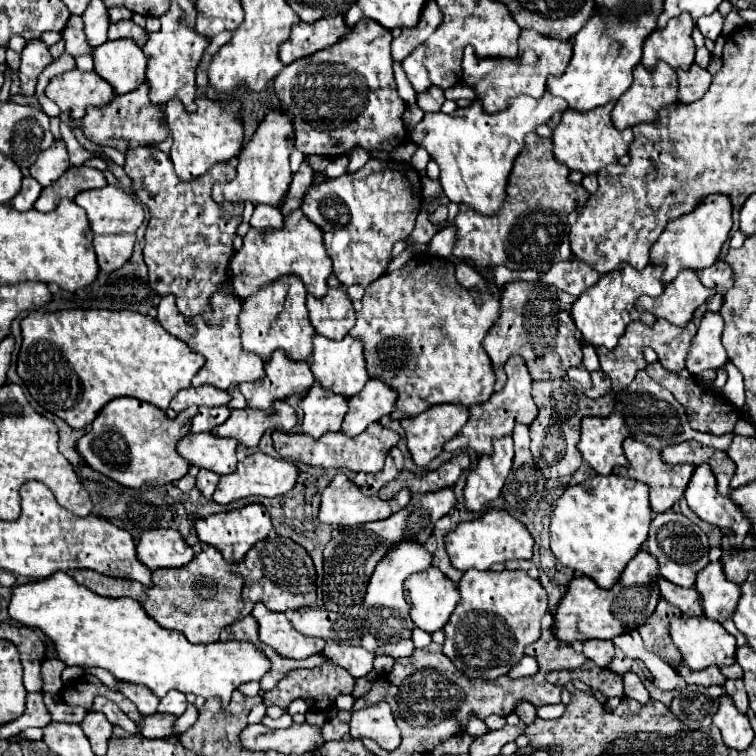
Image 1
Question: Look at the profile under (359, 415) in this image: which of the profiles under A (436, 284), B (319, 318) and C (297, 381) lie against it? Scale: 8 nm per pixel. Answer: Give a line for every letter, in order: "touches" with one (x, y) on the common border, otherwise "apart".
A: touches (388, 387)
B: apart
C: apart

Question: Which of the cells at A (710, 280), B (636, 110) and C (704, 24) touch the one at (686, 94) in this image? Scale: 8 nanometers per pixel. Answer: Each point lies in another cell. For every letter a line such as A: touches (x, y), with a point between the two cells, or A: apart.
A: apart
B: touches (677, 86)
C: apart

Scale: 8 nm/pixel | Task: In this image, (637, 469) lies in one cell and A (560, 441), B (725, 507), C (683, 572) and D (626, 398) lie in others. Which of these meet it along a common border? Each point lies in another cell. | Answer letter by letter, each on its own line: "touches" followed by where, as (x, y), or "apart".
A: apart
B: touches (688, 482)
C: touches (663, 511)
D: touches (637, 440)

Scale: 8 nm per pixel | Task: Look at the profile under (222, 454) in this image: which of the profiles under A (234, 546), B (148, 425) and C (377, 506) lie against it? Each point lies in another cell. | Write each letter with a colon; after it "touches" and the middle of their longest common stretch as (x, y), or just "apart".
A: apart
B: touches (179, 454)
C: apart

